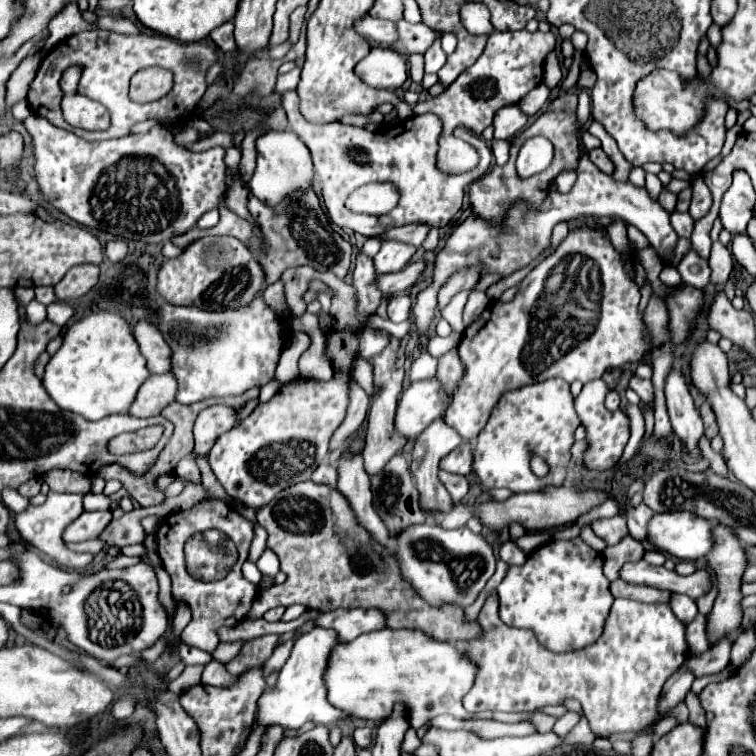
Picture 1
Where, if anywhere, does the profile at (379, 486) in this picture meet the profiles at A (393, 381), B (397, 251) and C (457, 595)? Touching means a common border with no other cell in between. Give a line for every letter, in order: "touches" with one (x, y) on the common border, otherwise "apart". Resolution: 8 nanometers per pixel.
A: touches (386, 464)
B: apart
C: touches (408, 529)

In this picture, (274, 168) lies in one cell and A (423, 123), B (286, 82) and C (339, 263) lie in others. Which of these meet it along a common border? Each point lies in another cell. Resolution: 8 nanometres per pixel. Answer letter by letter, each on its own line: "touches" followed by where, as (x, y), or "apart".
A: touches (309, 152)
B: apart
C: touches (279, 199)

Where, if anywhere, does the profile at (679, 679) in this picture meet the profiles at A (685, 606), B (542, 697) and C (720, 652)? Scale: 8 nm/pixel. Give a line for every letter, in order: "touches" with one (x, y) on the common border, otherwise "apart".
A: apart
B: touches (663, 687)
C: touches (691, 669)

